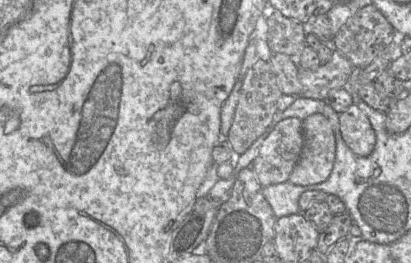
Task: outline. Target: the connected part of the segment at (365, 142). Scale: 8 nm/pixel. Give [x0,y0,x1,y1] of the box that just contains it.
[339,103,376,157]

